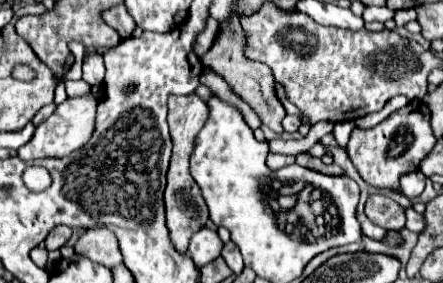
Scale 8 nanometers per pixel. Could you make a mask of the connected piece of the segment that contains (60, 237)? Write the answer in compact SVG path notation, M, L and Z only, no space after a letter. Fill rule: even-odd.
M56 226L56 228L48 234L48 238L44 240L44 242L46 242L46 250L58 250L58 248L62 248L62 246L68 242L70 236L72 236L72 230L70 230L70 228L66 228L66 226Z

